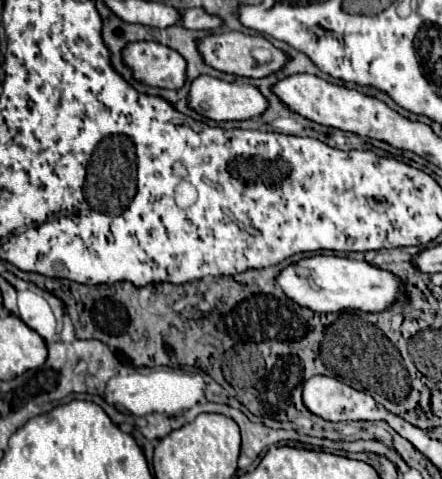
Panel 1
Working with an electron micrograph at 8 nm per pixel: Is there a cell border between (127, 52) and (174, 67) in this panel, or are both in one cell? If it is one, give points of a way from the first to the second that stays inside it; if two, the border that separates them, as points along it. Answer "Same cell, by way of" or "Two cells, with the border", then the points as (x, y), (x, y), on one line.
Same cell, by way of (150, 66)

